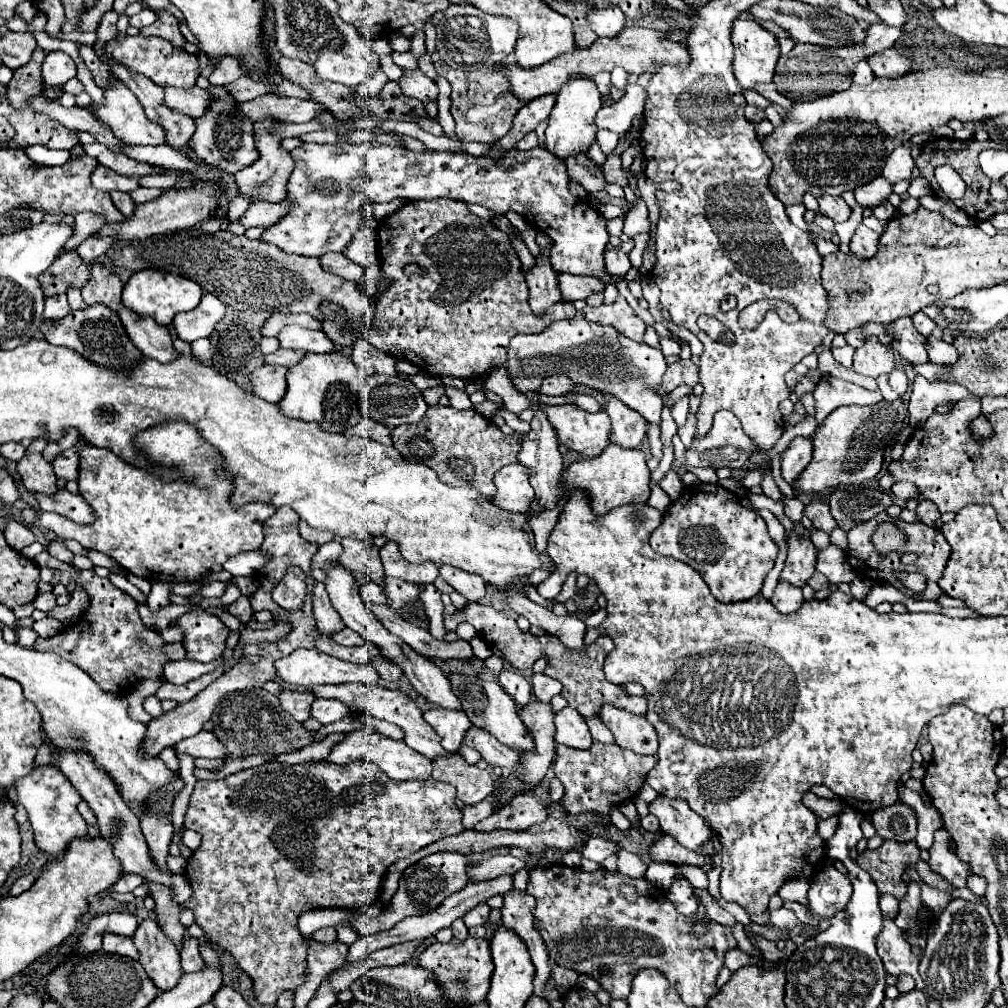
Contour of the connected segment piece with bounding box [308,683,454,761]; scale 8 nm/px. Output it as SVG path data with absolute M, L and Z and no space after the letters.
M346 683L346 685L312 685L308 687L308 691L318 697L318 699L338 699L342 703L348 705L350 711L366 711L370 713L372 717L378 717L378 719L384 719L384 721L390 721L398 727L402 727L404 731L404 741L416 749L418 753L426 755L428 759L436 759L436 757L446 757L446 755L454 755L446 749L442 749L442 743L440 743L440 737L438 733L434 733L434 729L430 729L430 725L424 721L422 717L422 711L416 707L416 703L406 697L402 691L392 691L392 689L384 689L380 685L364 685L364 683Z

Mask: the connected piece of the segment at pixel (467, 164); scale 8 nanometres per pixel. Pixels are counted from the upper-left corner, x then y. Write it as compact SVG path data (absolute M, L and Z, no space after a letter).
M302 143L290 155L296 161L286 185L290 211L260 237L286 253L322 257L330 251L344 251L362 225L372 229L378 225L374 219L366 221L362 217L364 201L452 197L484 205L500 215L512 209L524 219L536 221L536 227L552 240L550 263L558 273L594 275L606 283L612 279L602 273L602 255L608 243L606 219L570 193L566 163L542 147L510 151L500 163L464 153L414 153L380 143Z

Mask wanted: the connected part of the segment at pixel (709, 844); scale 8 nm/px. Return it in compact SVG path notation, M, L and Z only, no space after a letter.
M714 831L712 837L702 845L700 851L690 851L682 847L674 837L670 835L660 835L650 847L648 847L648 857L652 861L660 863L672 863L672 865L694 865L694 867L706 867L708 859L714 857L720 851L720 835Z

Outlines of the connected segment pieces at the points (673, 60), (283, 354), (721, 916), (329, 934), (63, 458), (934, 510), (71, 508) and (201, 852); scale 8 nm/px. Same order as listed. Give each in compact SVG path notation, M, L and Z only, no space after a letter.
M626 27L616 39L598 39L590 49L576 49L570 55L556 57L538 69L520 69L518 65L506 65L506 73L510 73L514 95L522 101L532 101L542 95L558 93L562 85L566 85L574 77L594 79L600 71L612 71L614 67L626 69L630 75L640 77L642 73L656 73L660 67L690 67L690 53L684 41L672 41L668 31L646 29L646 27Z
M278 349L276 353L266 355L266 363L270 365L284 365L284 367L292 367L294 363L302 361L308 353L306 351L294 351L294 349Z
M698 891L698 893L700 893L700 899L702 899L702 907L704 907L706 915L708 915L712 921L716 921L716 923L720 923L720 925L724 925L724 927L734 927L734 925L738 923L728 911L724 911L720 905L716 905L714 899L712 899L706 891Z
M326 927L326 929L318 929L314 935L312 935L314 941L320 941L320 943L332 943L336 941L336 929L334 927Z
M66 449L64 453L60 453L54 461L54 473L56 477L62 477L62 479L78 479L78 457L76 457L76 449Z
M922 499L922 501L918 503L918 507L916 507L916 513L918 513L918 517L920 517L922 523L926 523L926 525L930 525L930 527L936 527L936 529L942 527L940 511L938 511L938 507L936 507L932 501Z
M58 489L54 495L36 493L36 499L38 499L42 511L56 511L72 521L78 521L78 523L92 523L94 521L90 505L80 495L70 493L66 489Z
M266 761L258 767L250 767L246 771L238 771L222 781L198 781L194 787L194 793L190 797L190 807L184 821L186 829L194 829L202 835L202 845L192 853L186 865L186 879L192 887L192 897L184 905L194 911L196 923L208 933L210 941L220 945L222 949L230 951L238 965L252 977L254 981L254 995L262 1005L274 1005L278 995L286 989L296 991L304 983L306 975L306 943L308 939L302 937L298 931L298 917L304 911L312 909L324 909L324 907L338 907L338 909L360 909L364 905L378 903L382 881L386 875L386 869L402 857L408 857L422 849L424 845L438 841L446 835L456 835L464 831L462 825L462 811L456 807L456 789L452 785L440 783L434 777L426 781L396 781L382 773L382 769L372 761L354 761L350 765L334 765L334 763L310 763L310 765L284 765L278 761Z

